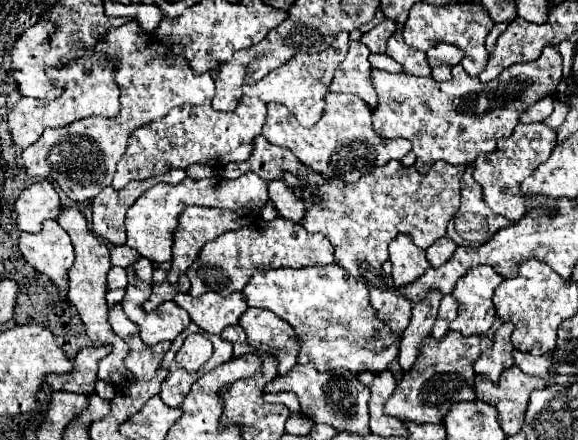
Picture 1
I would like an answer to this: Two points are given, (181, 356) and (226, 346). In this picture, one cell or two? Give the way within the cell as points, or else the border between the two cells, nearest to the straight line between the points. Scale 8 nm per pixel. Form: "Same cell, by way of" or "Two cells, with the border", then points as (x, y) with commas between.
Two cells, with the border (199, 371), (201, 366), (204, 365), (204, 363), (207, 363), (208, 359), (210, 359), (210, 357), (213, 354), (213, 344), (204, 334)

